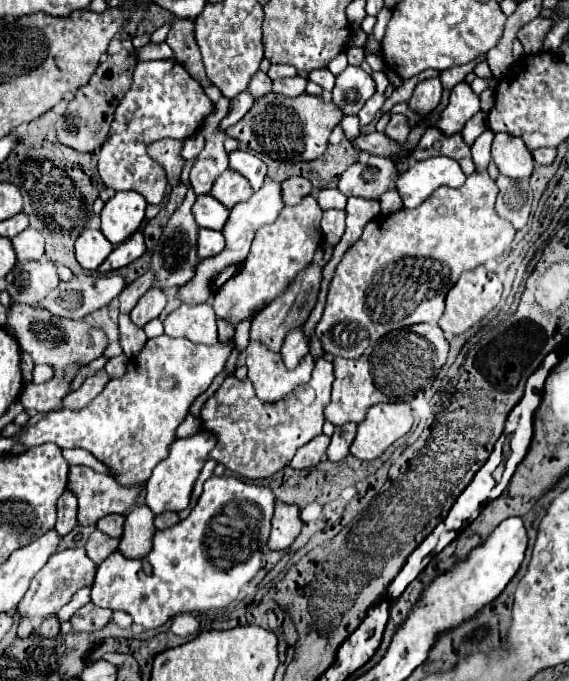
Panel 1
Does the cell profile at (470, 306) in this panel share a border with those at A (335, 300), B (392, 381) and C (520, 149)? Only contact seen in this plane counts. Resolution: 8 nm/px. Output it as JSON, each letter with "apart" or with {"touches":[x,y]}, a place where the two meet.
{"A":{"touches":[453,287]},"B":{"touches":[442,330]},"C":"apart"}

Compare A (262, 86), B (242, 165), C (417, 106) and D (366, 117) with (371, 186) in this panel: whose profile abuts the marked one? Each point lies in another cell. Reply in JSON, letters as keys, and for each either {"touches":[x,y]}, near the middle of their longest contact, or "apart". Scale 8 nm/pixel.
{"A":"apart","B":"apart","C":"apart","D":"apart"}

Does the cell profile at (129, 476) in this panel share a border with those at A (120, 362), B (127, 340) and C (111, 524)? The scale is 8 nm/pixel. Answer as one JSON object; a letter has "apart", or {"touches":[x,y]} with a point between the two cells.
{"A":{"touches":[123,373]},"B":{"touches":[140,350]},"C":"apart"}

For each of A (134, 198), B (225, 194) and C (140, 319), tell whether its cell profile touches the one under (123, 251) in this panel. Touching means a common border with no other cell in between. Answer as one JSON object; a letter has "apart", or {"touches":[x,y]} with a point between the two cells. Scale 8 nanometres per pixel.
{"A":{"touches":[126,238]},"B":"apart","C":"apart"}

